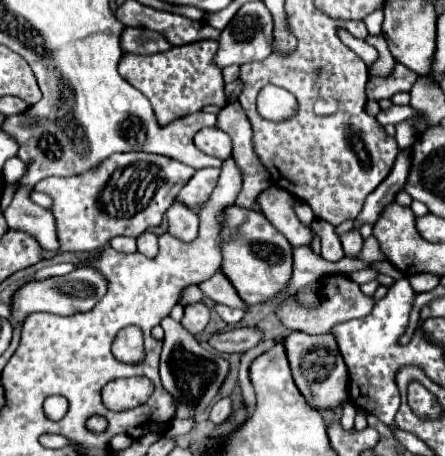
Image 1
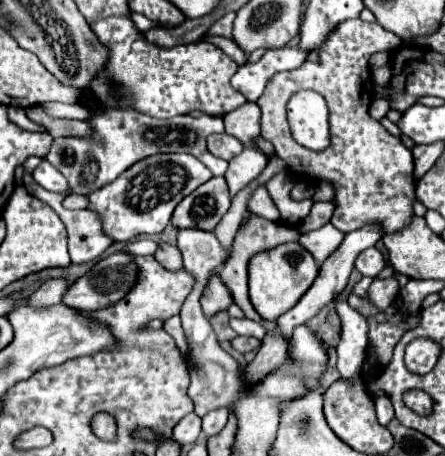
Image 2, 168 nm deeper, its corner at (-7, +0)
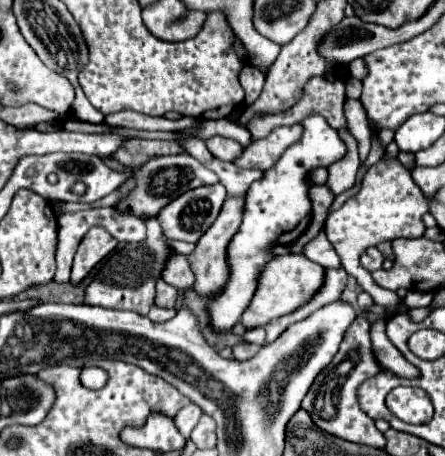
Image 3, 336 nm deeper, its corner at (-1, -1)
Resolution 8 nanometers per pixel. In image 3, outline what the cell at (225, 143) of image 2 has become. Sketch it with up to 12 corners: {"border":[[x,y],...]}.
{"border":[[226,137],[206,141],[210,153],[222,161],[234,161],[244,147]]}

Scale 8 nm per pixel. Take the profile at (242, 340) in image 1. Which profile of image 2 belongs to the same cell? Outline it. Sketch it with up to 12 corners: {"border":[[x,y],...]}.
{"border":[[236,336],[232,348],[246,354],[260,346],[252,336]]}

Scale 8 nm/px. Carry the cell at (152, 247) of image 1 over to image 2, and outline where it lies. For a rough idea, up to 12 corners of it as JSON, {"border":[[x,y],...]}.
{"border":[[166,242],[158,244],[154,258],[168,270],[182,268],[180,250]]}

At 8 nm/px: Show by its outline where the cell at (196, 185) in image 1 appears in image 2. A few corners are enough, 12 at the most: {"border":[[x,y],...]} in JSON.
{"border":[[222,176],[198,186],[172,224],[214,230],[230,208]]}

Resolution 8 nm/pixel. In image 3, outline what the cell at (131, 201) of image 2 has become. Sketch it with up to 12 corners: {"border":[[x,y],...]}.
{"border":[[188,153],[150,159],[118,209],[156,217],[178,195],[218,183]]}

